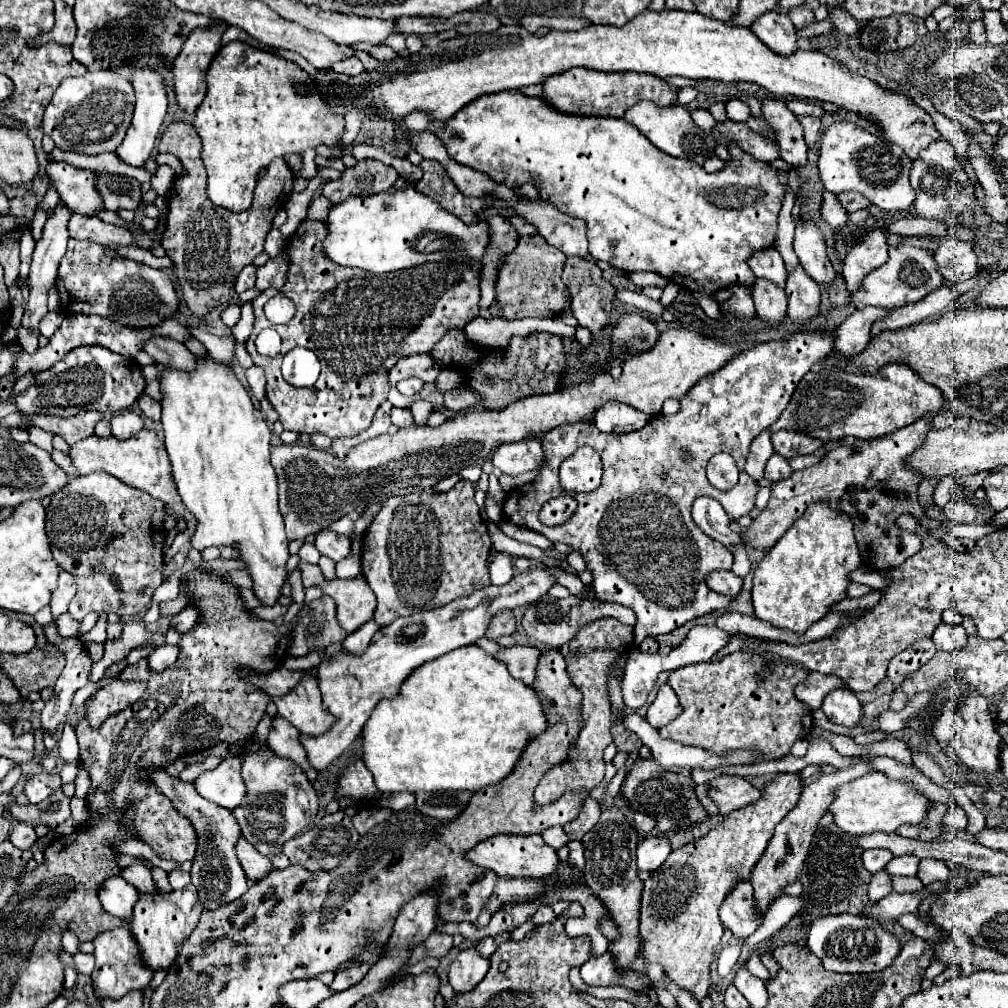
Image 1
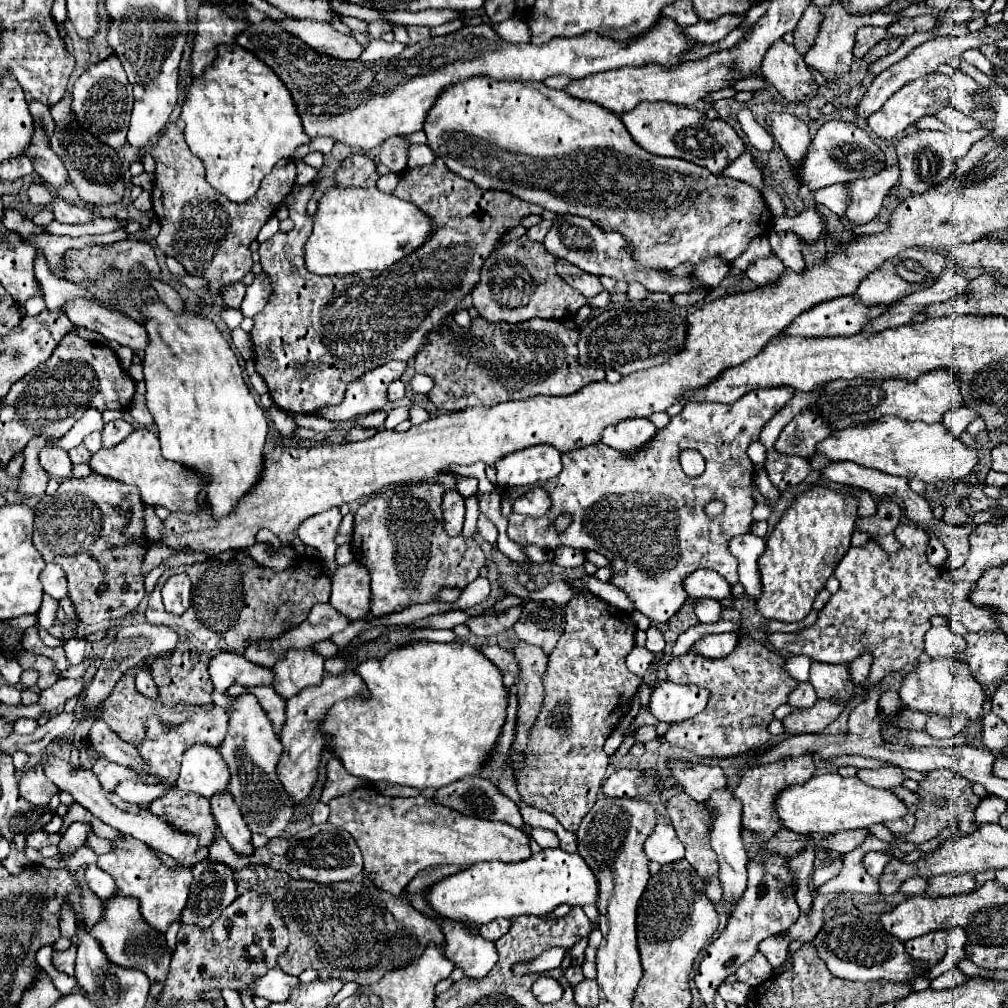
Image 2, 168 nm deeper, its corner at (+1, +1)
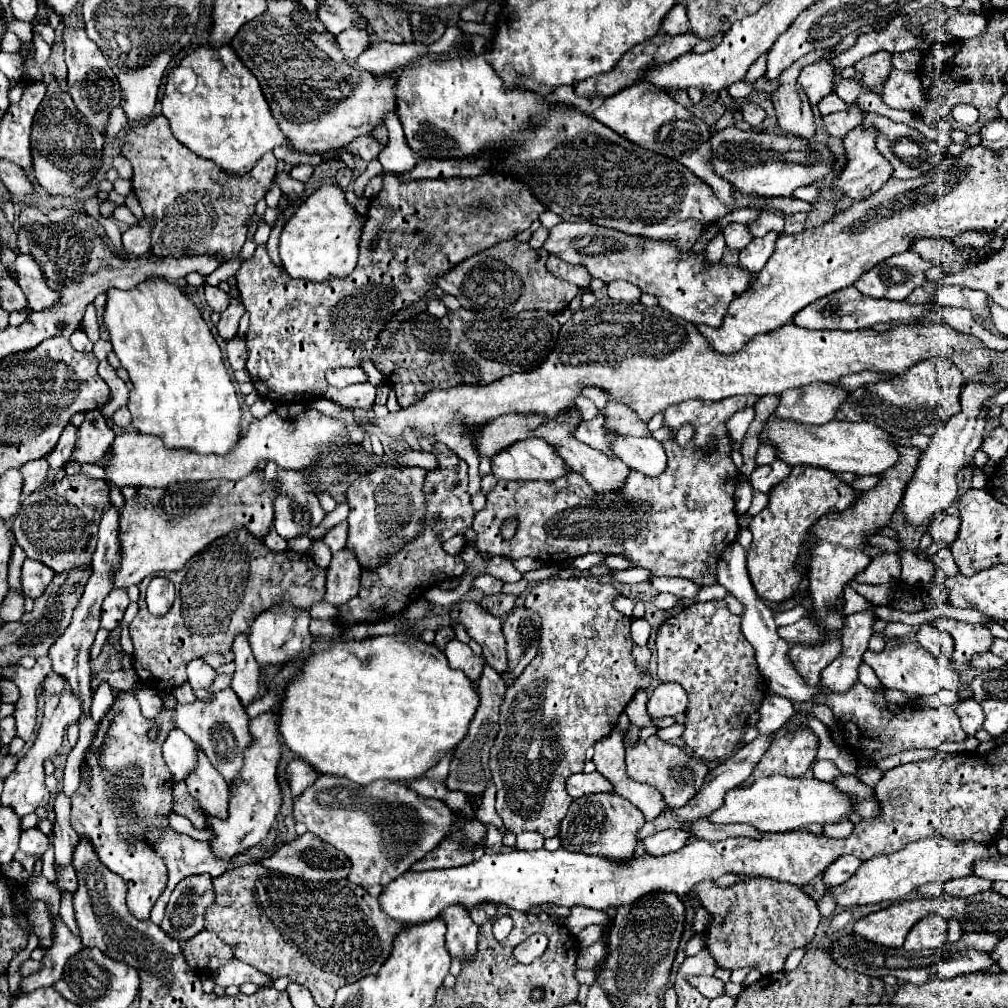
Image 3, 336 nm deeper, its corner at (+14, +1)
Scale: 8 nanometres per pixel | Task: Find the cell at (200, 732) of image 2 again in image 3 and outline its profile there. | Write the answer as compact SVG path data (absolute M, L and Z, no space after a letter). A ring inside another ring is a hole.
M138 683L124 691L124 695L112 705L108 715L100 721L98 733L84 757L92 771L92 783L80 785L80 789L70 797L72 827L80 837L86 837L94 845L94 853L102 865L120 875L128 885L128 909L138 919L148 919L156 899L164 893L168 883L168 871L164 861L144 843L144 831L148 825L168 825L168 813L172 805L172 775L162 757L162 743L170 729L176 729L170 721L170 709L178 705L176 697L164 699L164 711L154 719L146 719L140 711L135 692L146 687ZM152 725L160 727L156 741L148 741L146 731ZM124 771L134 771L134 775L124 775Z

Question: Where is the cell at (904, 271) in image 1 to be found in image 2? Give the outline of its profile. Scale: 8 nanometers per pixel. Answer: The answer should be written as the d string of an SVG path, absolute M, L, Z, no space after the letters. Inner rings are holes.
M907 249L903 255L893 257L891 261L885 261L877 273L871 273L869 277L865 277L857 289L857 297L865 303L865 305L877 305L877 303L895 303L915 291L927 289L931 287L939 275L943 273L943 269L947 267L947 259L943 253L935 253L935 251L923 251L923 249Z

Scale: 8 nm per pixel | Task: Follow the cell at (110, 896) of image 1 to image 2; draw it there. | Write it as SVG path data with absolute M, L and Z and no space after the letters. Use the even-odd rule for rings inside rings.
M89 865L85 869L85 881L99 899L107 899L107 897L111 897L111 893L117 893L117 885L115 885L113 877L109 873L105 873L103 869L99 869L97 865Z

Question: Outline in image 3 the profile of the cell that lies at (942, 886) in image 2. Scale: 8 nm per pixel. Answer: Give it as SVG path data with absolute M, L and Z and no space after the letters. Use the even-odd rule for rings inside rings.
M974 875L966 877L966 879L954 879L944 885L944 891L954 897L968 897L968 895L974 895L974 893L986 891L986 889L990 889L990 881L982 879L982 877L974 877Z

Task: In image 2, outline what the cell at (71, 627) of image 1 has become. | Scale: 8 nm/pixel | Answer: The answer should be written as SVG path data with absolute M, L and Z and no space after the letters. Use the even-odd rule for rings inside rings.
M43 595L43 603L37 611L37 621L43 629L49 629L53 627L53 619L55 619L55 611L57 611L57 601L53 597L47 597Z

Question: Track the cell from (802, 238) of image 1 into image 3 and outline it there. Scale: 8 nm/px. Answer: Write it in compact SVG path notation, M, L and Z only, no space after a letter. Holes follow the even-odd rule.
M752 103L744 105L742 115L744 115L744 119L746 119L752 127L760 127L760 125L762 125L762 121L764 121L764 117L766 117L766 113L764 113L758 105L752 105Z

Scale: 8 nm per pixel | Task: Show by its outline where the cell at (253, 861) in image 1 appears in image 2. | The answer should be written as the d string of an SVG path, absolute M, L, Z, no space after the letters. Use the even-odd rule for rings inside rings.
M229 791L215 793L211 797L211 809L213 809L213 815L215 815L215 821L219 825L221 835L231 843L231 847L243 855L253 853L251 831L243 819L241 809L235 803L233 795Z

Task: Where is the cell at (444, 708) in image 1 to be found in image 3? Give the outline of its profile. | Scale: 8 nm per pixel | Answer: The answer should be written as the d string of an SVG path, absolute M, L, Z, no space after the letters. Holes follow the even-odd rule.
M380 635L366 641L352 641L352 643L334 643L330 649L310 657L304 665L304 675L286 683L286 693L282 699L282 715L278 723L278 731L286 743L288 749L292 749L300 759L308 761L318 773L328 775L340 775L346 777L358 785L368 785L376 779L388 779L388 781L414 781L426 775L428 769L432 769L444 753L452 753L458 743L466 737L470 721L474 719L474 713L478 709L480 693L472 687L472 681L458 669L450 669L446 655L432 643L424 643L420 639L408 637L408 635Z

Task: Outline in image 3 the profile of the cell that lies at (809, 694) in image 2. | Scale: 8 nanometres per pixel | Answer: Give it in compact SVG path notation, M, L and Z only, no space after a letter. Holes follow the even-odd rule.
M770 695L768 699L764 699L762 707L760 707L760 721L758 721L758 731L760 733L772 733L776 729L780 729L792 715L794 715L794 703L786 697L778 697L778 695Z

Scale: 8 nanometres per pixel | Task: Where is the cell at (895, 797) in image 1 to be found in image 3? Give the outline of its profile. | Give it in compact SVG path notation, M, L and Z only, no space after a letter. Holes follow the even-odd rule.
M770 775L756 779L750 787L736 787L726 793L724 805L710 815L712 823L748 823L760 831L802 831L810 823L842 823L856 813L854 797L842 793L834 783L824 783L814 777L790 779Z

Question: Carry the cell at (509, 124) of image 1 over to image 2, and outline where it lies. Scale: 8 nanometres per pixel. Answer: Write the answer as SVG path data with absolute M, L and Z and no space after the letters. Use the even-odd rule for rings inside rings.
M469 77L465 81L457 81L453 85L449 85L447 89L443 89L439 93L439 97L435 99L433 107L427 113L423 131L427 135L427 145L433 149L433 153L437 157L443 159L443 163L447 165L449 171L473 181L475 185L479 185L481 189L499 189L499 191L507 191L511 195L517 195L523 201L529 203L537 203L543 205L547 211L555 211L555 213L571 213L571 215L581 215L591 219L595 225L599 225L601 229L607 231L619 231L623 233L623 237L627 237L627 241L631 241L631 245L635 247L635 259L639 259L639 263L651 267L651 269L675 269L681 263L699 263L707 257L723 257L727 263L731 263L735 257L739 257L747 245L751 243L751 239L765 235L771 229L773 217L761 197L761 193L747 183L739 183L735 179L729 177L717 177L713 173L709 173L707 169L689 163L685 159L673 159L673 157L659 157L653 155L645 149L641 149L631 135L627 133L625 125L621 123L621 119L603 109L601 105L595 103L583 103L581 99L575 99L571 95L567 95L565 91L557 91L557 89L549 89L539 81L497 81L491 77ZM677 179L685 179L687 185L675 185Z

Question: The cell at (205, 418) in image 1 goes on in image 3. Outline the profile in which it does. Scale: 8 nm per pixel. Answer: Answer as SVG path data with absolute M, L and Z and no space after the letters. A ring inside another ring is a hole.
M146 279L130 291L108 289L104 325L112 335L110 341L114 353L132 381L128 397L132 427L136 427L140 433L160 437L168 449L190 449L200 455L220 457L230 453L242 435L242 409L236 389L224 367L220 347L194 303L176 285L164 279Z

